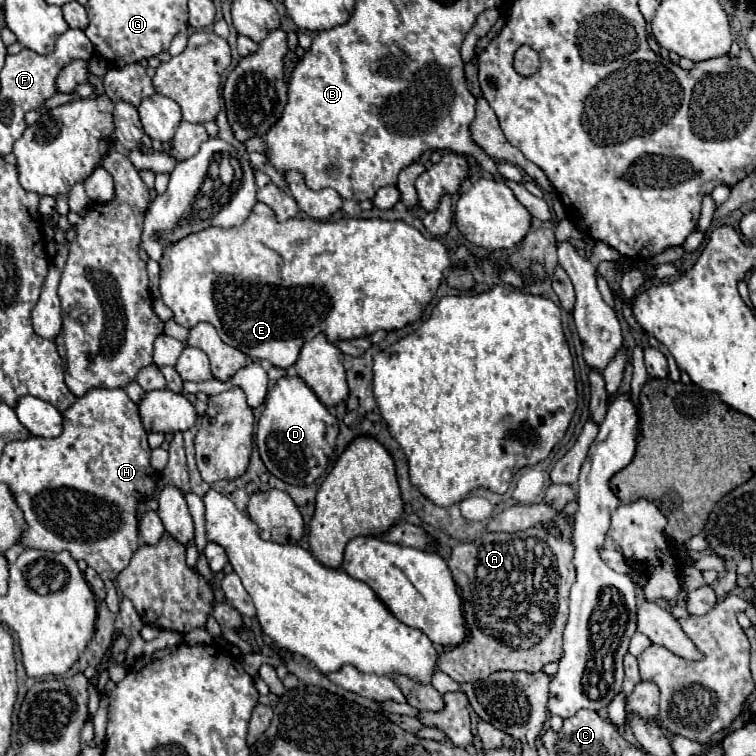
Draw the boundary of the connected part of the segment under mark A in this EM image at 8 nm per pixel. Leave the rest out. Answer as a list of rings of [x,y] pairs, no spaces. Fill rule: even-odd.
[[[530,527],[516,533],[484,533],[472,543],[458,543],[452,549],[448,567],[454,573],[458,587],[462,589],[464,617],[470,629],[470,637],[438,659],[438,669],[448,673],[458,683],[472,683],[488,677],[494,671],[540,671],[546,663],[558,661],[564,653],[562,631],[568,621],[568,593],[574,583],[572,565],[574,545],[570,539],[552,537],[542,527]],[[532,547],[544,547],[548,555],[532,559]]]

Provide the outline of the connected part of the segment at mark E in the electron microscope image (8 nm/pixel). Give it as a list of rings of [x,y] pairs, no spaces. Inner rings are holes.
[[[256,203],[250,217],[244,221],[244,225],[238,225],[236,229],[202,229],[200,233],[192,233],[172,245],[168,245],[168,249],[164,249],[162,259],[160,259],[160,293],[164,303],[172,309],[174,313],[174,321],[186,329],[192,329],[196,323],[206,321],[210,325],[216,327],[218,335],[232,347],[244,351],[248,357],[256,359],[268,359],[272,365],[280,367],[280,369],[288,369],[290,365],[296,363],[298,353],[304,345],[304,341],[314,339],[320,331],[328,335],[328,339],[332,343],[338,343],[342,339],[354,339],[354,337],[364,337],[364,335],[372,335],[378,329],[384,331],[392,331],[392,329],[402,329],[408,323],[414,323],[424,305],[434,297],[440,281],[444,279],[444,273],[452,267],[468,267],[476,263],[476,255],[466,249],[466,247],[456,247],[456,251],[448,251],[448,247],[438,241],[438,239],[428,239],[424,237],[418,229],[406,225],[404,221],[396,219],[396,221],[386,221],[386,219],[338,219],[338,221],[316,221],[316,219],[288,219],[288,221],[276,221],[274,211],[264,205],[264,203]]]

